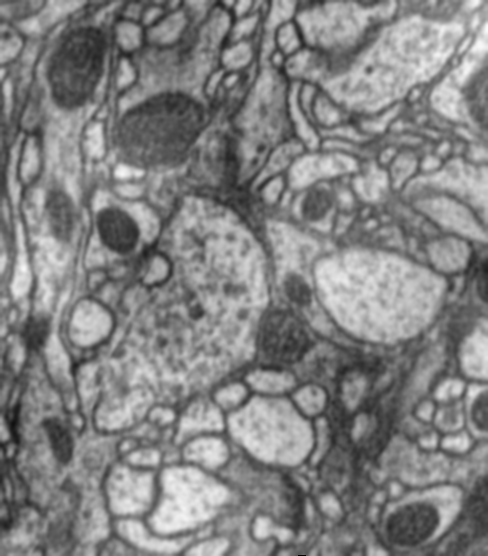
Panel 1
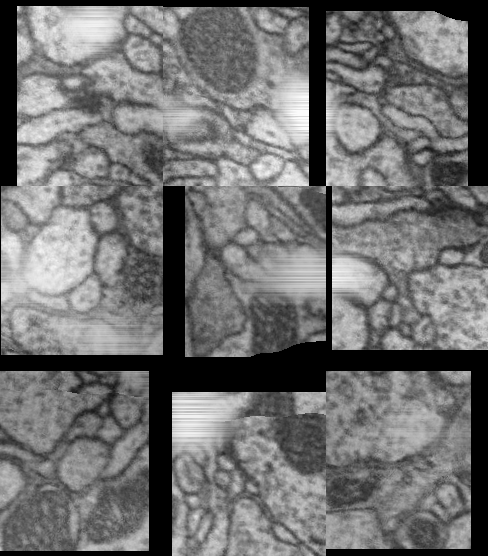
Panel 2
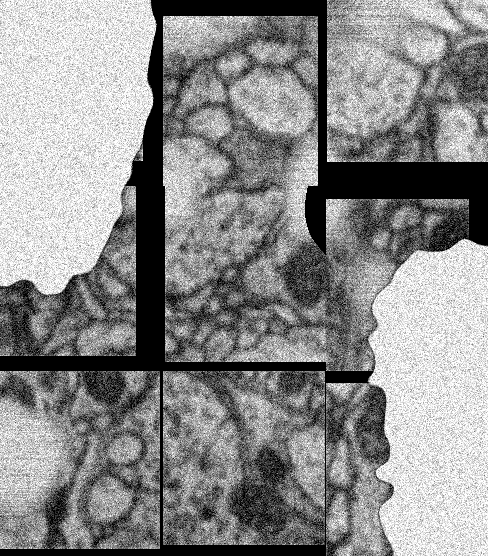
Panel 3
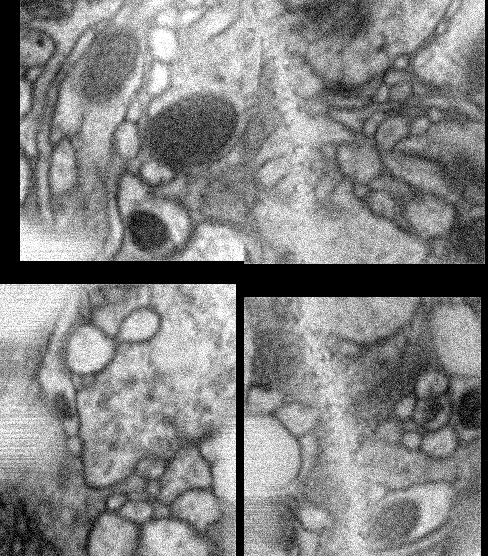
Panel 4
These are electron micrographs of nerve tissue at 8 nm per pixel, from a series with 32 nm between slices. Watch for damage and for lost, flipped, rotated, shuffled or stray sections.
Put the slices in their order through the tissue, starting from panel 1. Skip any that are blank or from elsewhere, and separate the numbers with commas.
1, 3, 4, 2

